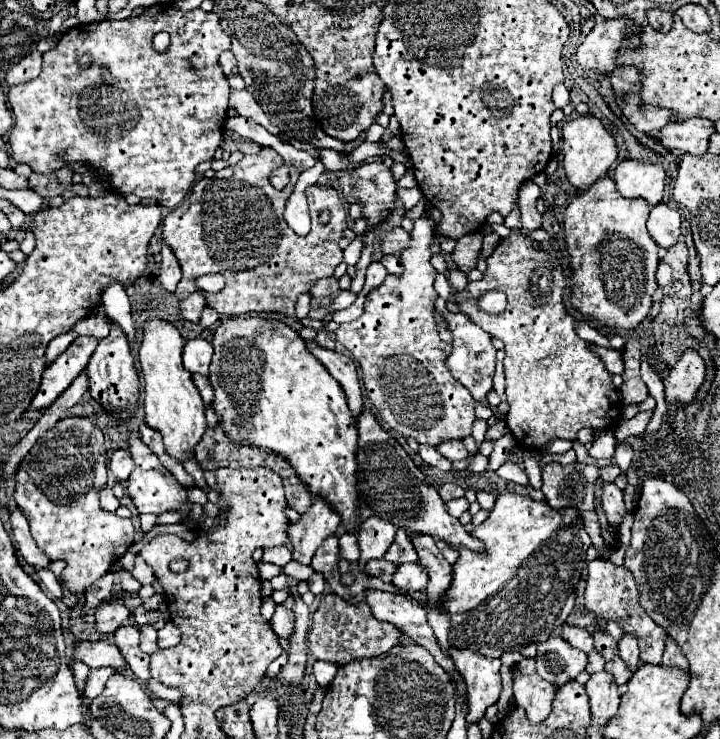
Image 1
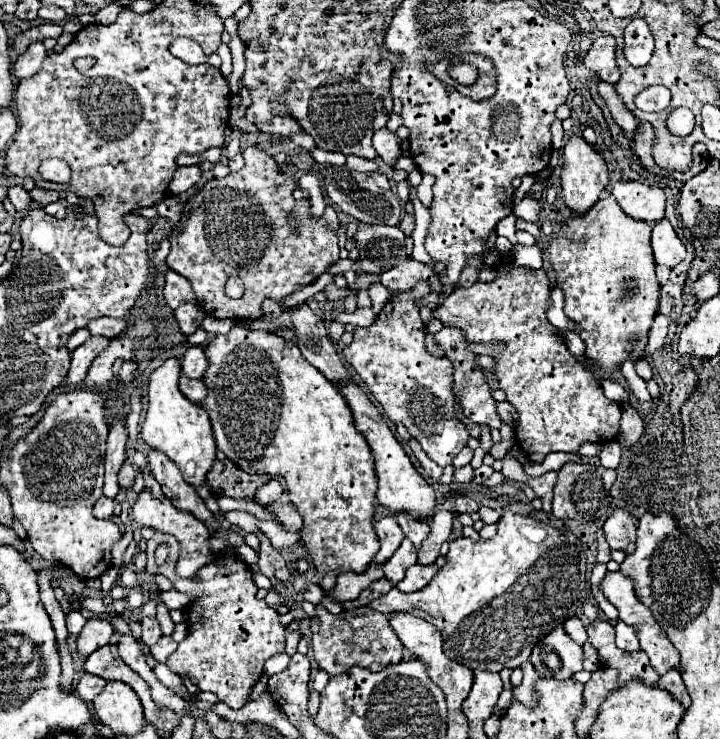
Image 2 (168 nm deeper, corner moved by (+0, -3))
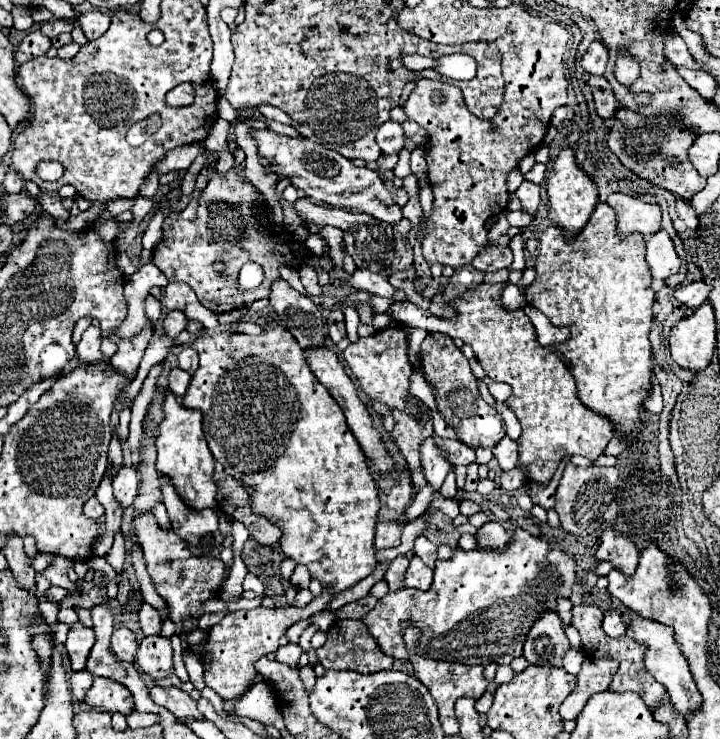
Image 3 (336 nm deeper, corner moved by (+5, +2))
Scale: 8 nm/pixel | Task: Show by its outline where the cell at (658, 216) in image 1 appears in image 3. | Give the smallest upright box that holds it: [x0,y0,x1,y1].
[646,230,680,280]

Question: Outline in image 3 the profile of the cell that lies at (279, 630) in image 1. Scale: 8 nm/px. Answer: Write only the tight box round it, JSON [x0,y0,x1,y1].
[276,642,302,668]

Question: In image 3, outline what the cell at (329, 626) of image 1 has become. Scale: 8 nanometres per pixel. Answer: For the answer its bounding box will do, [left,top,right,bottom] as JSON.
[316,620,394,674]

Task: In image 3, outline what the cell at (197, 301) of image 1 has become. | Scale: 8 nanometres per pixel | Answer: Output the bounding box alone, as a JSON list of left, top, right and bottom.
[164,310,188,338]

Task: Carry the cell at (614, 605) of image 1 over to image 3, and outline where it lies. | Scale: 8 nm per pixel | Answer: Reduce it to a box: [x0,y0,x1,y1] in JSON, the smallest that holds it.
[628,612,702,716]

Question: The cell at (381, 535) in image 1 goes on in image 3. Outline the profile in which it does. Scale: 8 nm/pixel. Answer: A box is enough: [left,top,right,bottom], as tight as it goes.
[376,520,404,548]

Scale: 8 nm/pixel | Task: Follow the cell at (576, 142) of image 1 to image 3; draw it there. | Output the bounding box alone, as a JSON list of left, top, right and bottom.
[546,146,598,236]

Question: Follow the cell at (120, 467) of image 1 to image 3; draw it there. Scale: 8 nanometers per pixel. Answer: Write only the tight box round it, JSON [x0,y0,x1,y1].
[112,464,138,506]

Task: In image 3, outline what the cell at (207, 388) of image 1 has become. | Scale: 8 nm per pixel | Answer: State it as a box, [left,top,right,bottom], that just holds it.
[168,368,190,398]

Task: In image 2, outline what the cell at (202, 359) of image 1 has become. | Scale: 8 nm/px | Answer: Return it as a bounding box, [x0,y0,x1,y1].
[181,347,207,379]

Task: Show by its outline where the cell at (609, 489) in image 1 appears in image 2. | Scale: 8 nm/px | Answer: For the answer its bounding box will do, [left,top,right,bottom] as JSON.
[603,509,635,555]

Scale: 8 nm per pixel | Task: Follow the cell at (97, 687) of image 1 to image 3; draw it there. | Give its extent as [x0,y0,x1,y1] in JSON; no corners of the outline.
[70,670,94,702]

